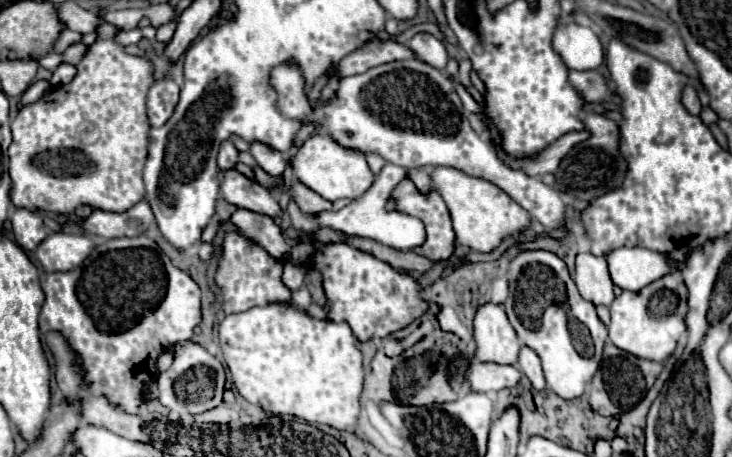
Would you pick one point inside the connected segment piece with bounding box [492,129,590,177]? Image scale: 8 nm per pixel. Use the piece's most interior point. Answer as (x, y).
(547, 162)

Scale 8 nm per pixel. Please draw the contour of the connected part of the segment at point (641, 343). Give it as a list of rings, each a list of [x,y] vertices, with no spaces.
[[[680,273],[666,275],[650,283],[638,293],[622,291],[622,295],[616,297],[614,303],[610,305],[610,315],[612,315],[612,321],[608,325],[608,331],[610,331],[608,335],[618,349],[642,359],[650,359],[658,363],[666,361],[674,353],[680,335],[686,331],[686,325],[684,325],[686,285],[682,281],[682,275]]]

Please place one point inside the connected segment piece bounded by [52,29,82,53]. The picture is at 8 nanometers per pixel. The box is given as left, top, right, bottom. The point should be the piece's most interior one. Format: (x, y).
(66, 38)

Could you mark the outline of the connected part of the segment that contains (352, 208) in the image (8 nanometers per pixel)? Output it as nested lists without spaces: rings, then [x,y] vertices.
[[[386,163],[382,167],[382,171],[378,173],[376,181],[372,183],[372,187],[360,199],[354,199],[352,203],[348,203],[338,213],[324,211],[318,217],[314,217],[314,221],[322,227],[332,227],[332,229],[338,229],[346,235],[358,235],[364,239],[372,239],[372,241],[378,241],[386,247],[398,249],[398,251],[414,251],[416,247],[422,247],[426,241],[424,223],[418,217],[410,217],[402,211],[388,211],[386,209],[386,201],[390,199],[392,189],[405,177],[406,169],[404,167],[394,165],[394,163]]]

